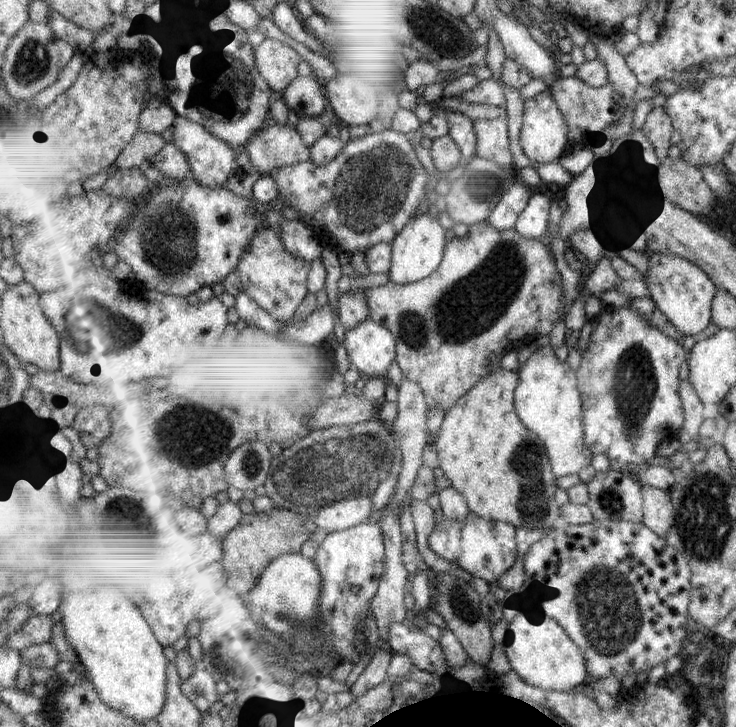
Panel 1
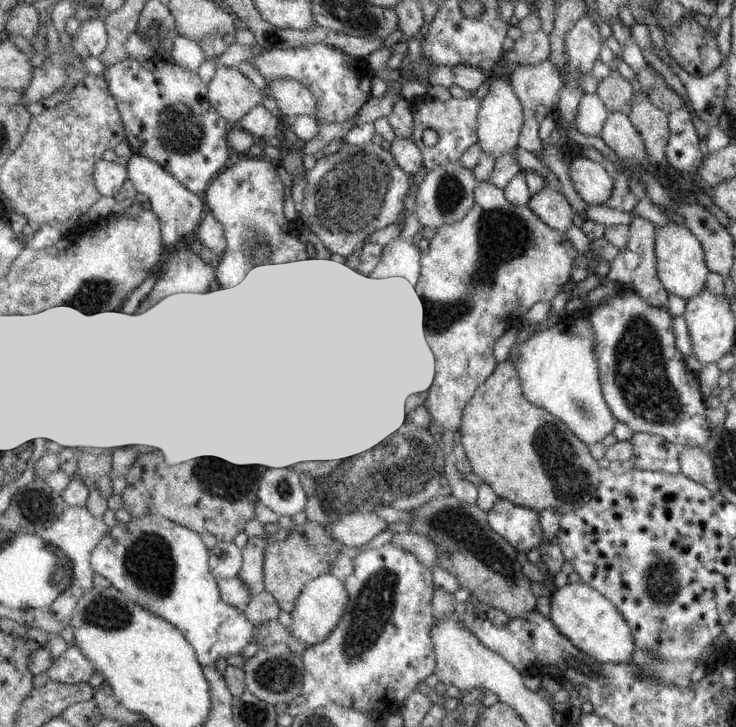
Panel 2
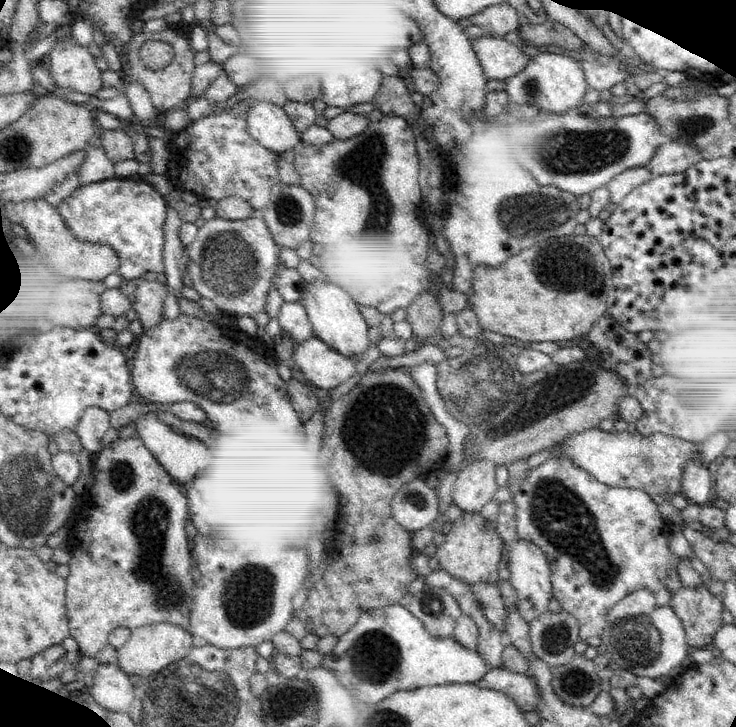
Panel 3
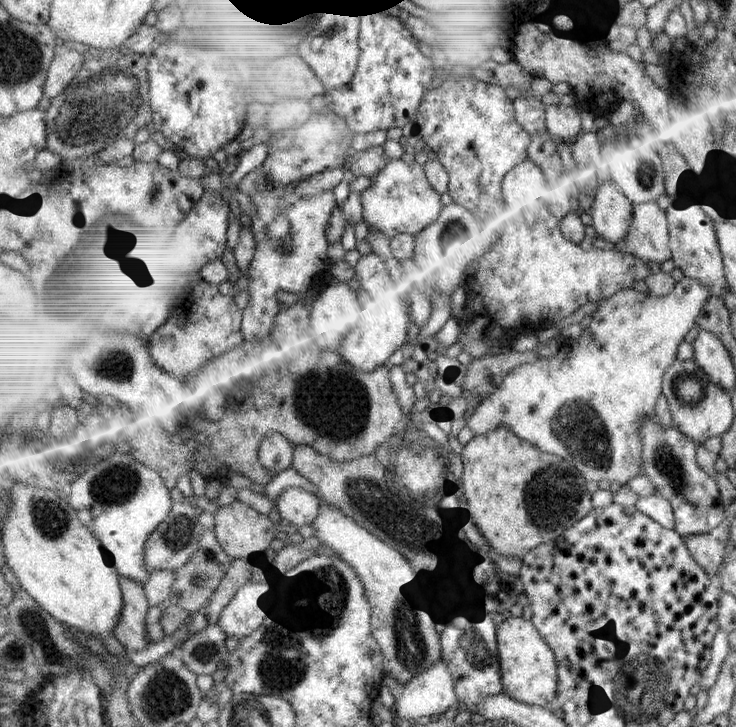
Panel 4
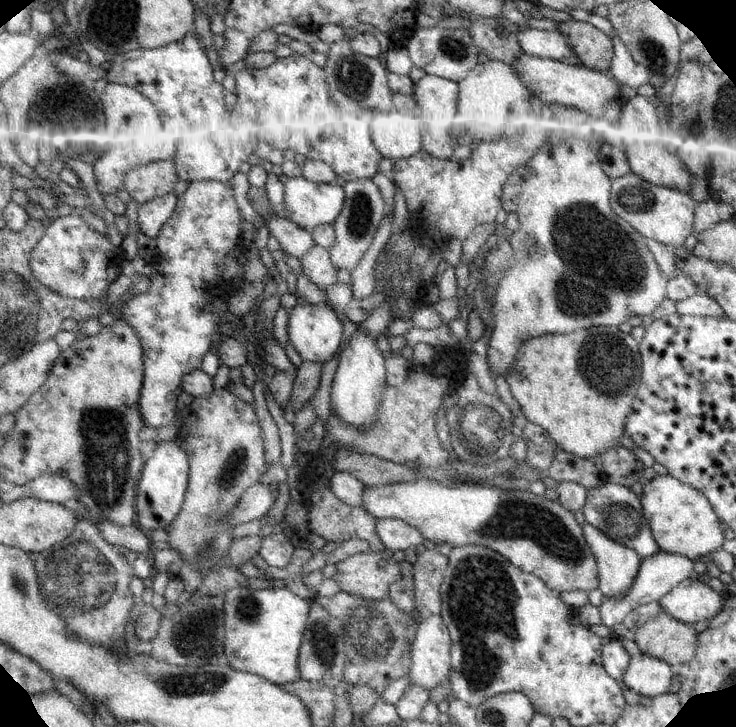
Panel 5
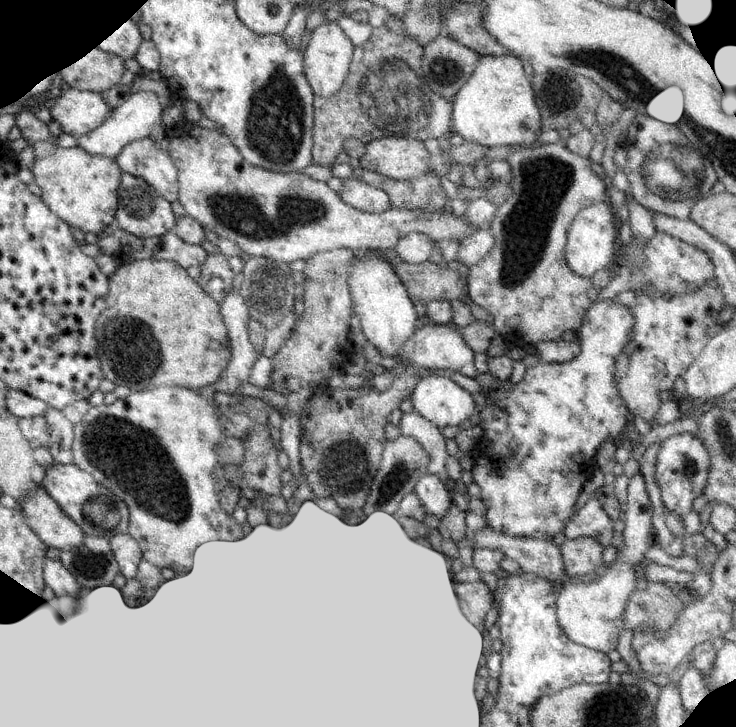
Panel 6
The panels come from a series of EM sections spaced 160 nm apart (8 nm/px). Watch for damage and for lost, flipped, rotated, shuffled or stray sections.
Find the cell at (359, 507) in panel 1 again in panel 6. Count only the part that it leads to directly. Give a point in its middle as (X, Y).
(367, 200)

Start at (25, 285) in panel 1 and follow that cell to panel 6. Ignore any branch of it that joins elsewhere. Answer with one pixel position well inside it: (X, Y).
(733, 222)

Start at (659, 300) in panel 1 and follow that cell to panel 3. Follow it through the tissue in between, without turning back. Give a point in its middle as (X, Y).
(500, 59)

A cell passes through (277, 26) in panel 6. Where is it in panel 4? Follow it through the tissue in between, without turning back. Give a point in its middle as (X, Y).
(257, 724)

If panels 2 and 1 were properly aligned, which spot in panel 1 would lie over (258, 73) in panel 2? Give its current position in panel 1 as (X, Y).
(312, 52)

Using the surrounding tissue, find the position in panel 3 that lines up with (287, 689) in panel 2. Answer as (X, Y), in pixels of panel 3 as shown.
(578, 626)

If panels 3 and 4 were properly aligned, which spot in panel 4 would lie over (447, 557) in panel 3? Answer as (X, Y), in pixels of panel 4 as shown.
(237, 516)

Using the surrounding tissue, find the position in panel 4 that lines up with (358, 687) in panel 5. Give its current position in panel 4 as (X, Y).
(160, 602)

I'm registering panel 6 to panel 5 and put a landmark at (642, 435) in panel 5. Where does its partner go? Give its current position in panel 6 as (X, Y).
(106, 280)

